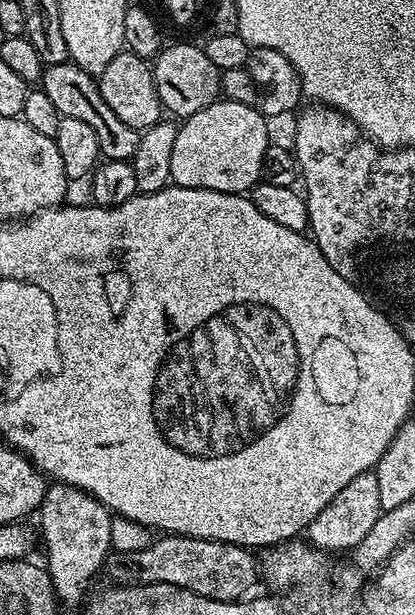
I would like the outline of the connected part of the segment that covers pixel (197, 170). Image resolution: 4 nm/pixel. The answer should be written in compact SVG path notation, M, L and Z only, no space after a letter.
M217 100L202 112L183 119L174 136L170 176L182 188L206 188L214 192L247 195L262 178L262 160L270 144L268 126L256 106Z

